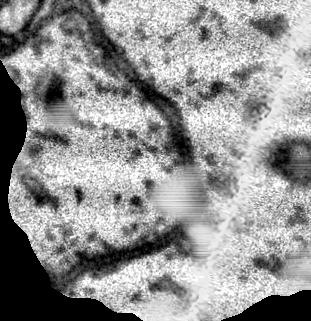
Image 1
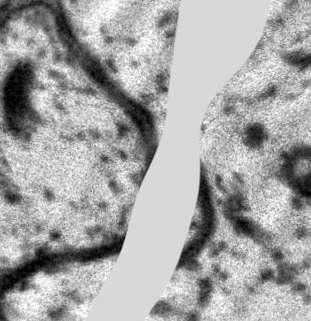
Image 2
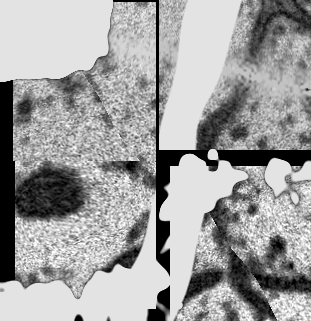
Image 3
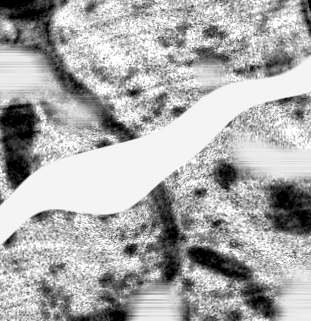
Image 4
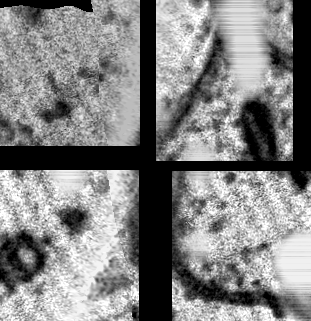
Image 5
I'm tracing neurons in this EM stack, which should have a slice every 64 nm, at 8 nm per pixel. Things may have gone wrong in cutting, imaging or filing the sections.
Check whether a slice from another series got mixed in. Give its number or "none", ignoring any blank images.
none

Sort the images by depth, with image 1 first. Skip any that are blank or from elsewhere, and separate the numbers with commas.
1, 2, 5, 4, 3

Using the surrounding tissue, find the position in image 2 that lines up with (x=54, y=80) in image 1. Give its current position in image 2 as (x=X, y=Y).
(x=16, y=72)

